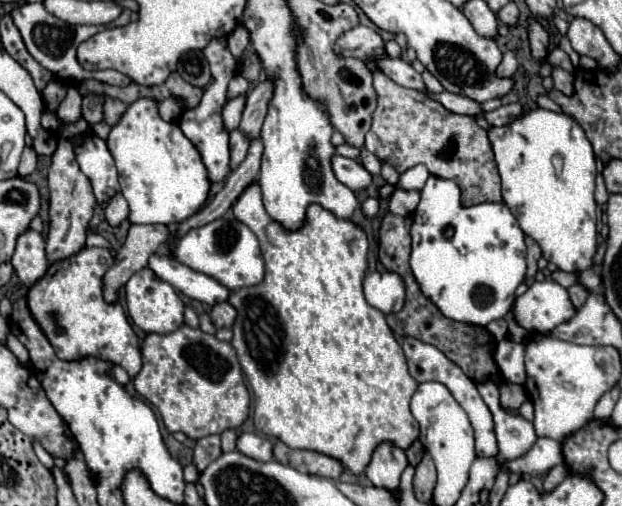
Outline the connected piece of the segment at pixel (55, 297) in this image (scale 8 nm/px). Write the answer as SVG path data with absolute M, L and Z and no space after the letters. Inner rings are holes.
M84 247L76 255L52 263L46 275L30 287L28 307L60 359L72 361L86 355L94 355L98 359L112 361L114 365L124 367L126 373L134 377L142 367L138 337L132 325L128 323L122 305L106 303L102 297L102 279L112 263L114 255L110 253L110 249L102 247ZM50 313L56 313L58 319L52 321ZM56 325L64 329L62 335L56 333Z

